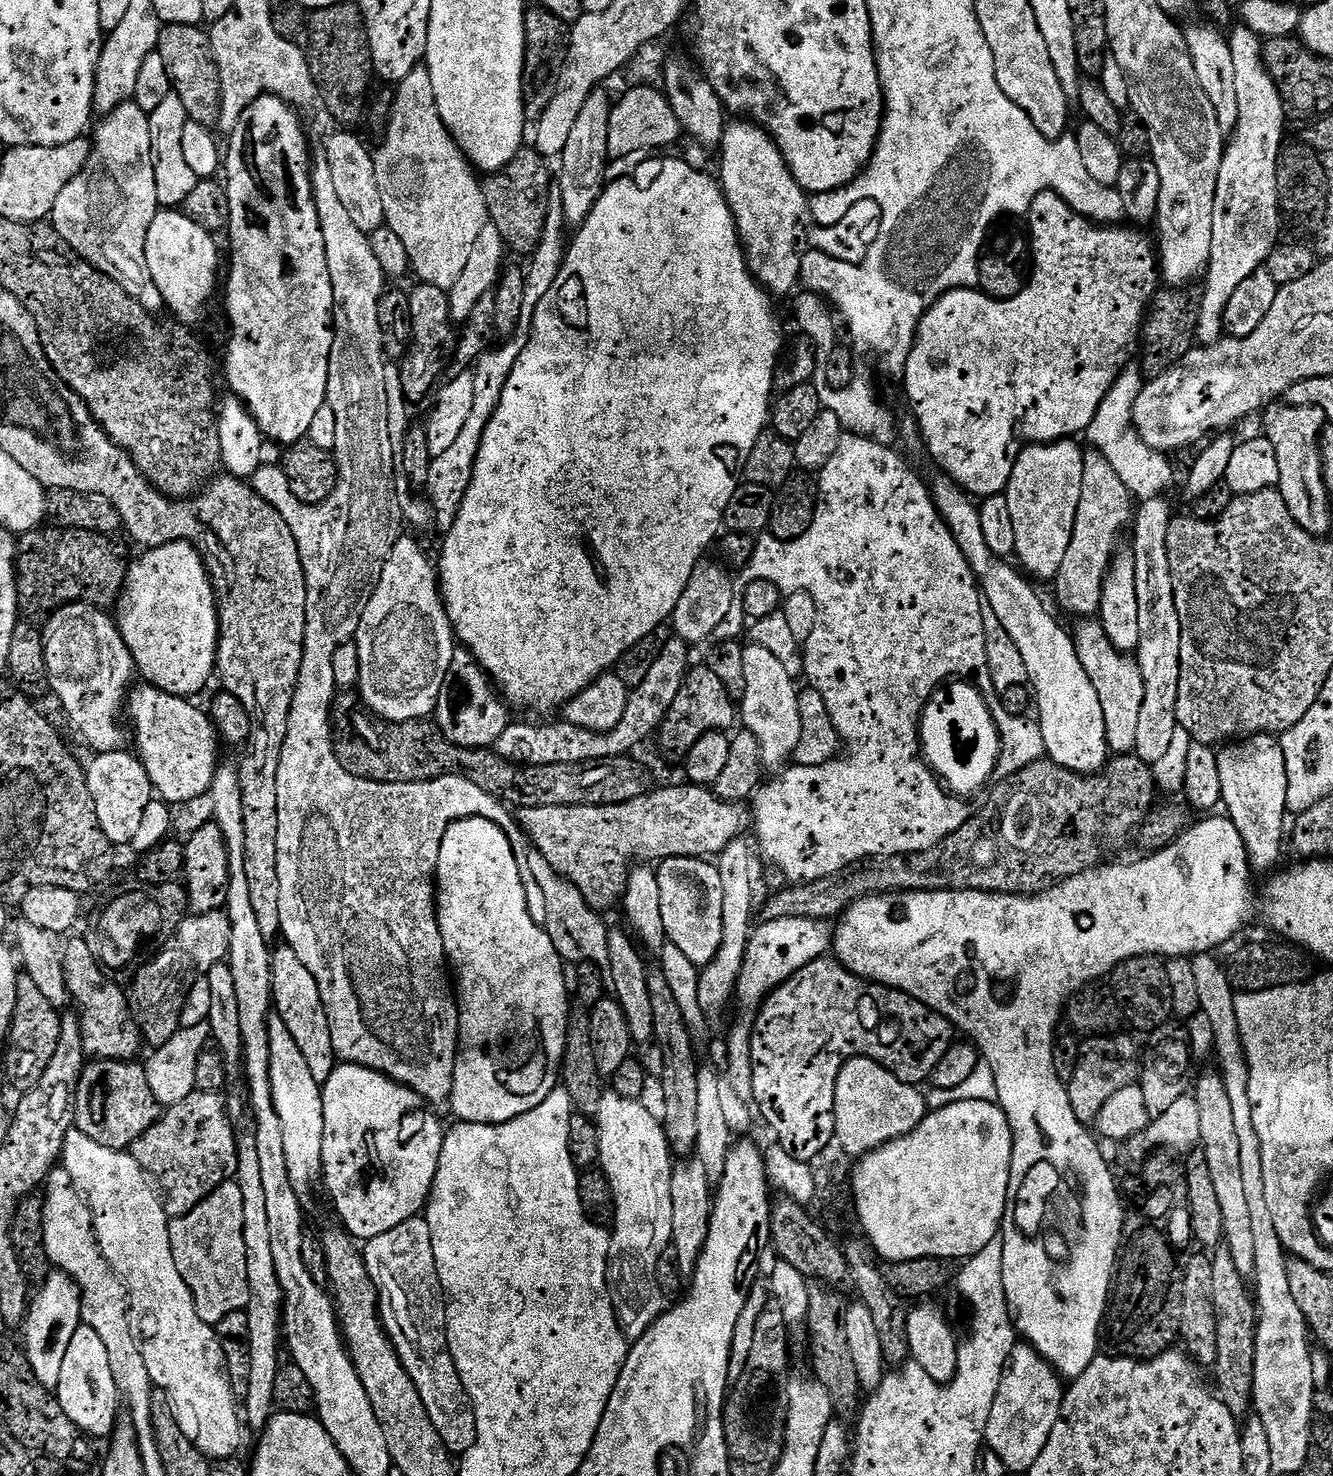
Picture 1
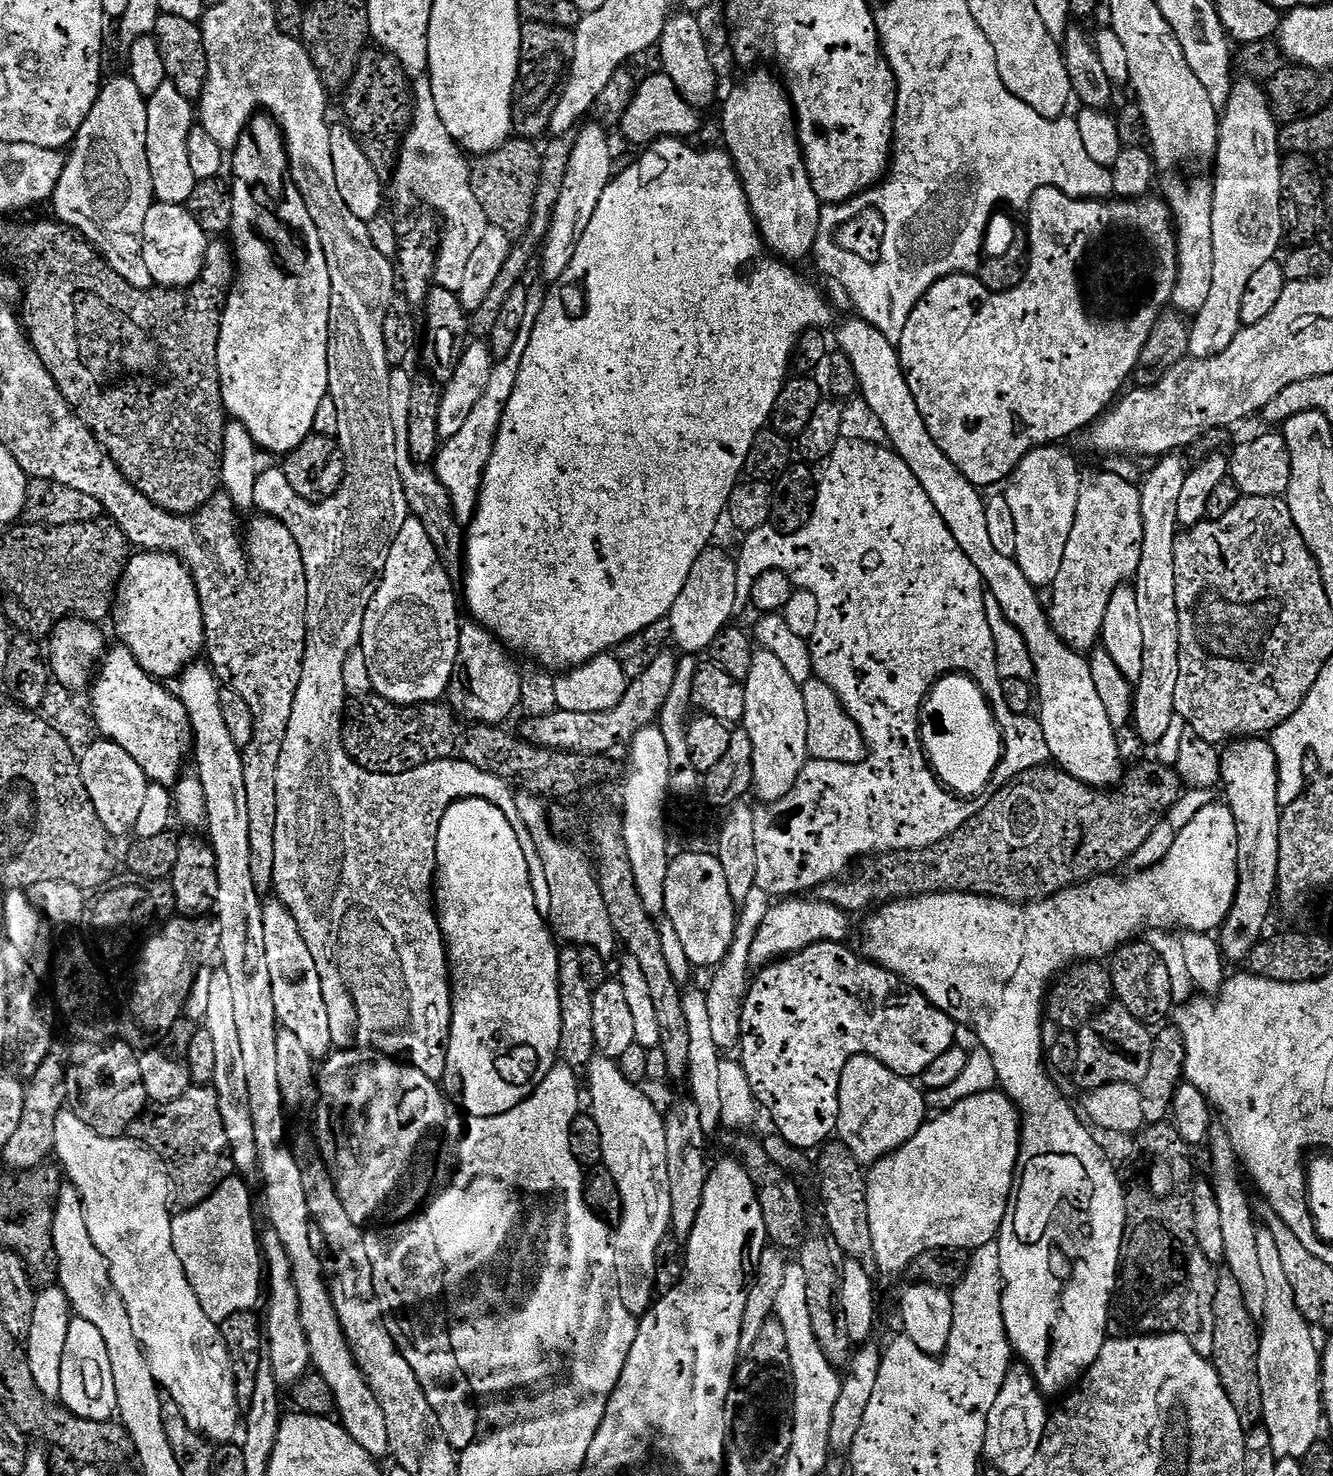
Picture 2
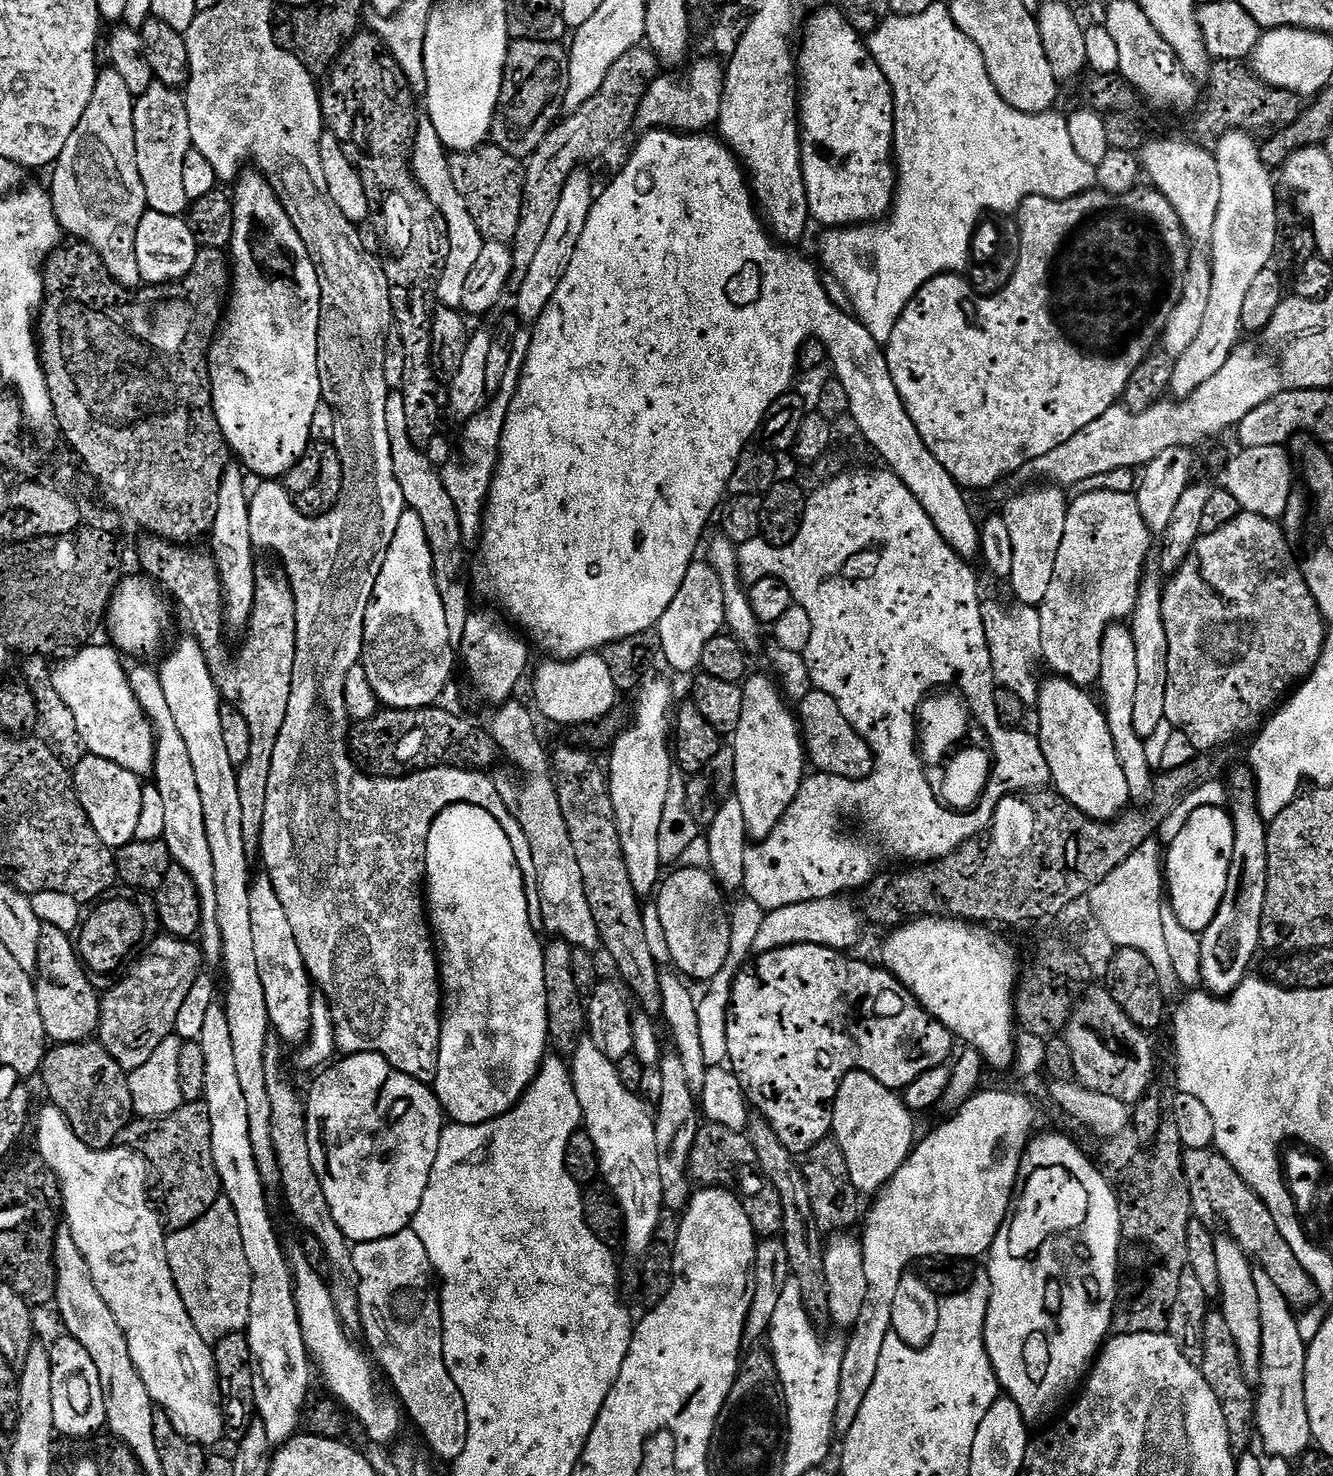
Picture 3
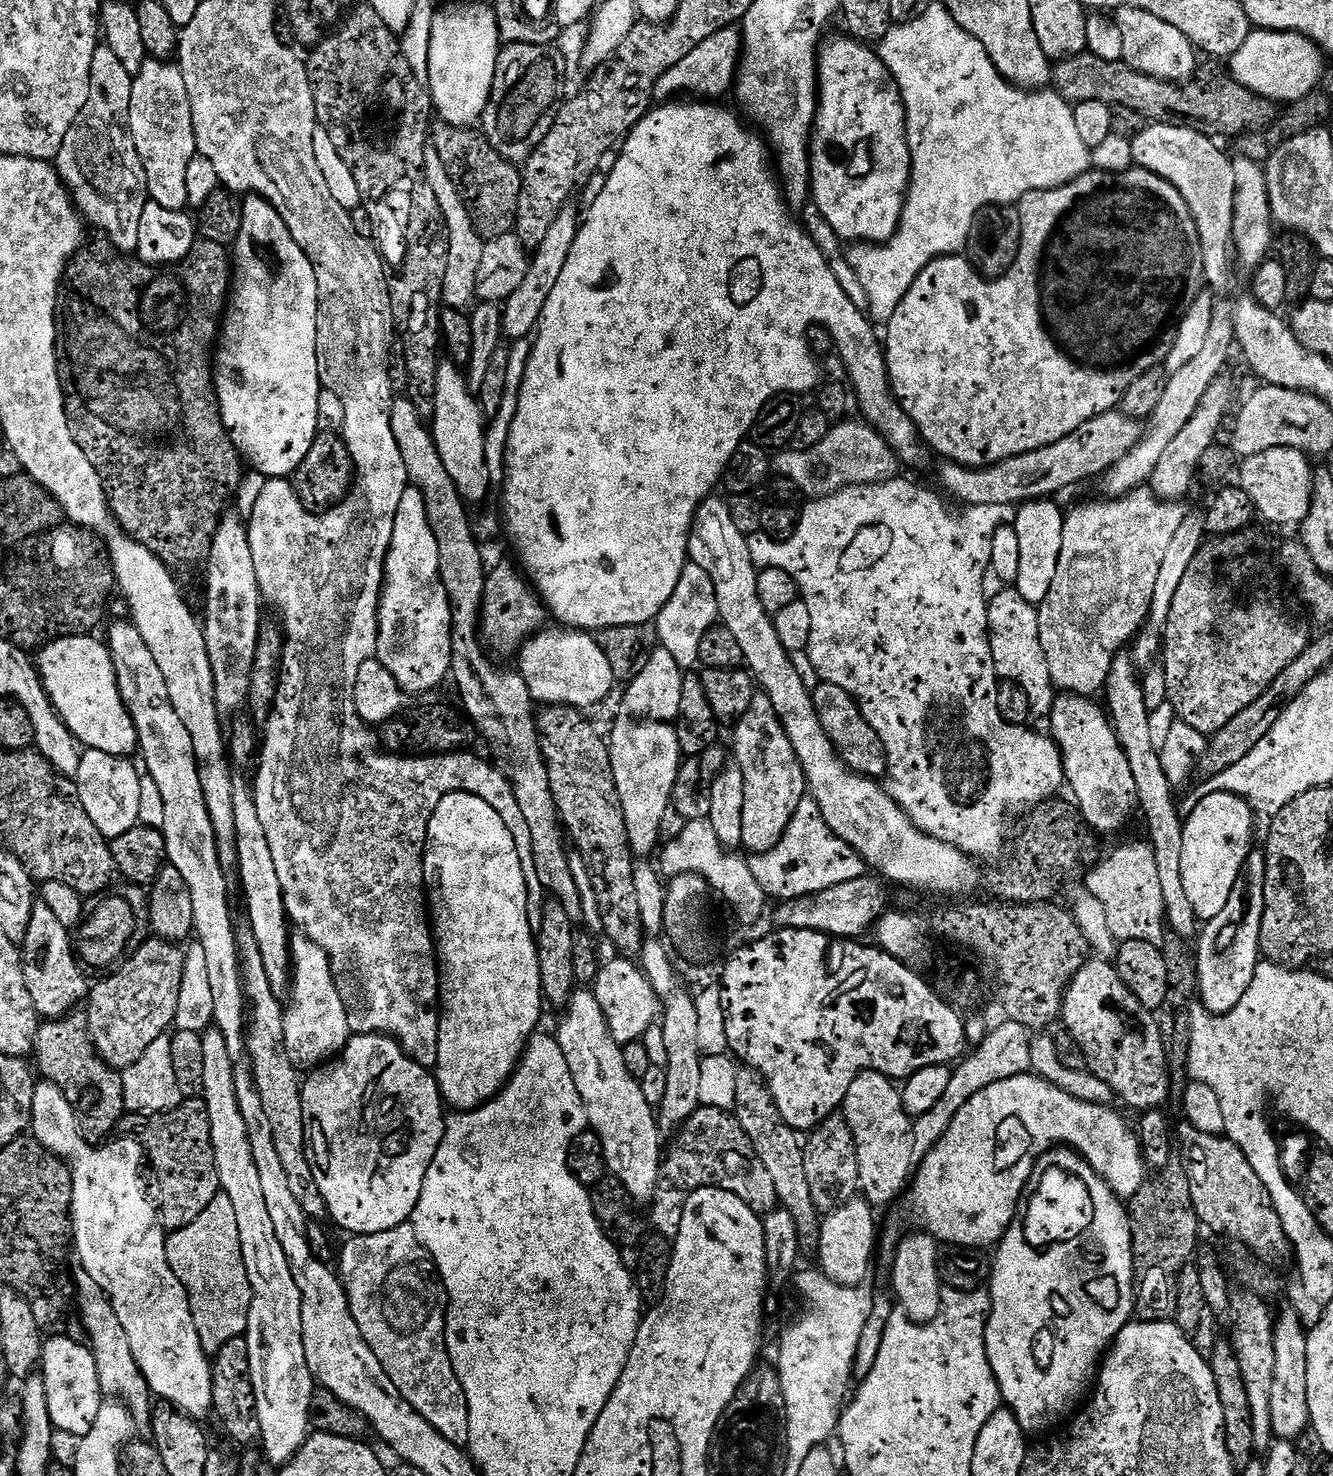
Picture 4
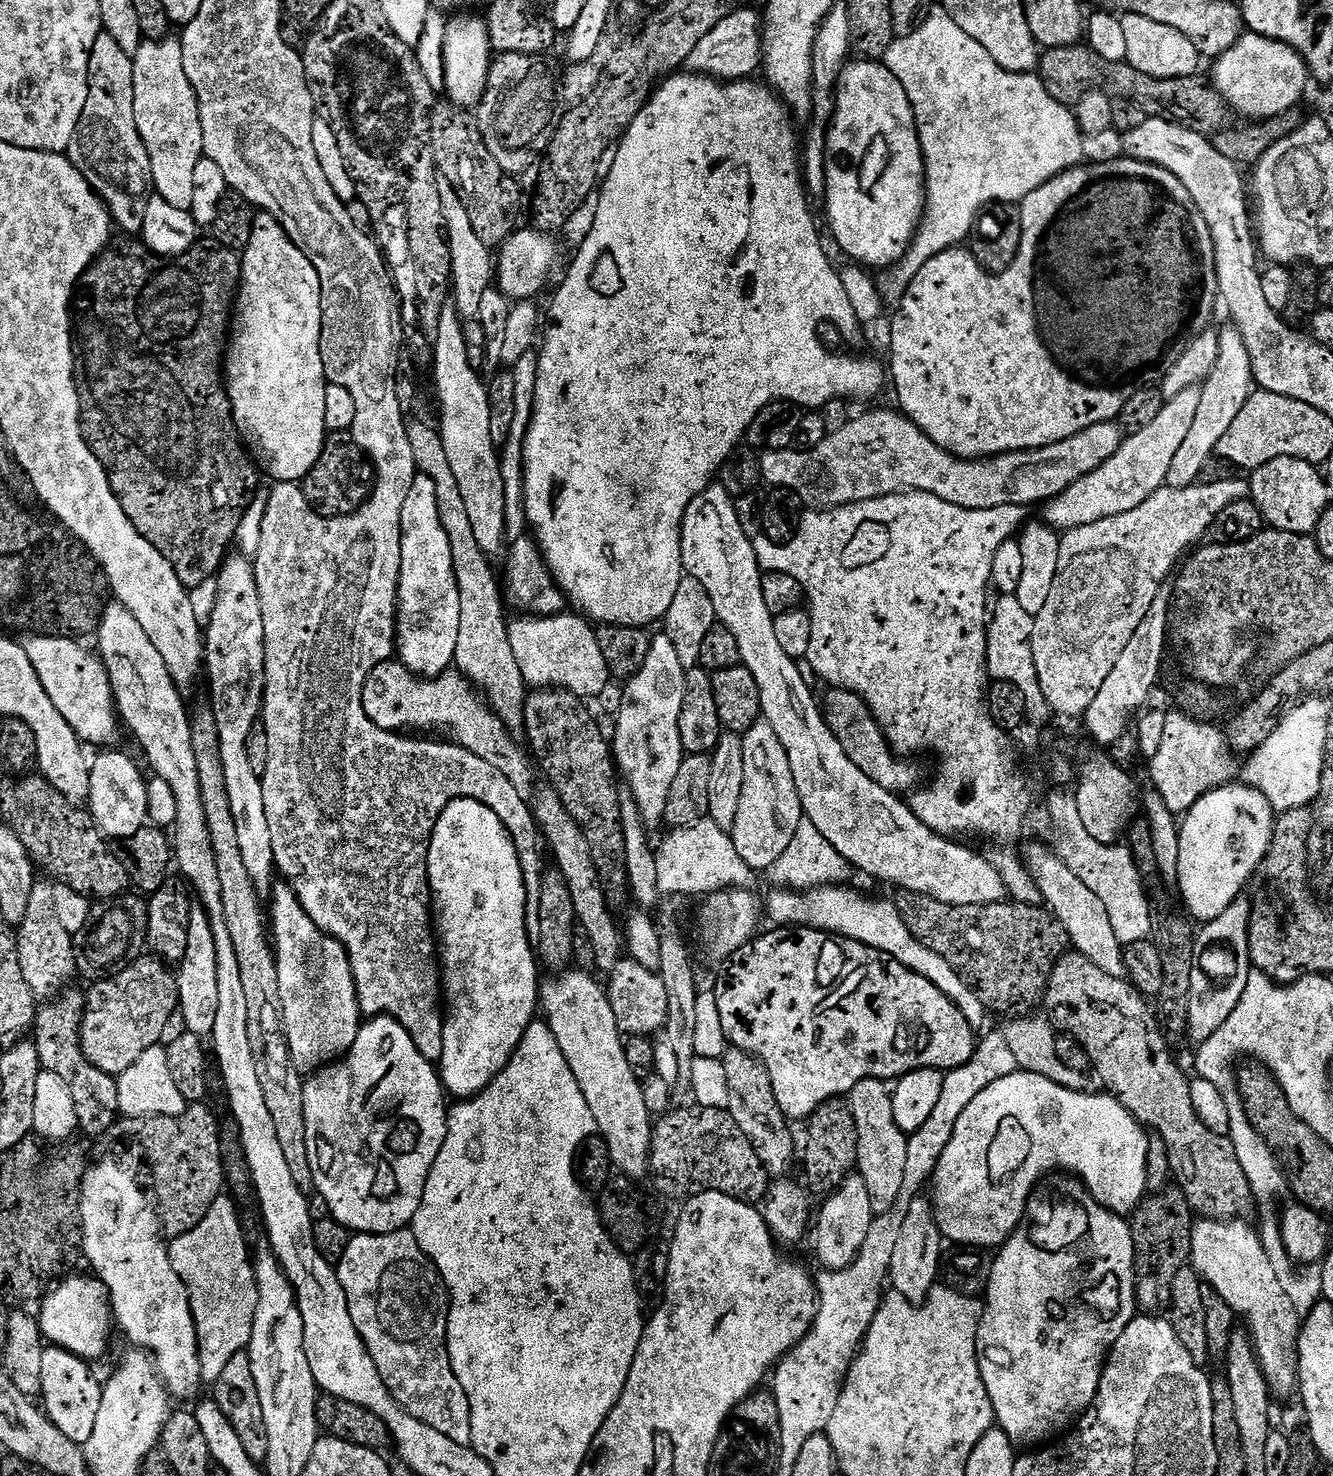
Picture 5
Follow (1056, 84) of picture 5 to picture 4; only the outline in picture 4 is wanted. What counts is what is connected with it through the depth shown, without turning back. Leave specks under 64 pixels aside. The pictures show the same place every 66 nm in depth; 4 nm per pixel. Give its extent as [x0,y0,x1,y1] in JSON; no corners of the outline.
[1051,50,1277,138]

